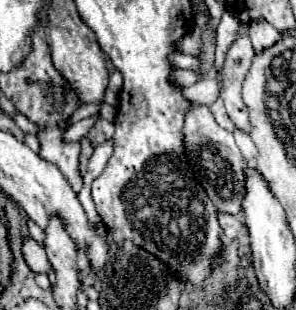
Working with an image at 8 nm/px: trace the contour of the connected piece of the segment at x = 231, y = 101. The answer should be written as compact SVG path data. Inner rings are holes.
M239 23L239 37L233 41L225 55L225 63L221 67L221 99L225 103L227 113L231 115L231 121L245 133L251 131L249 125L249 113L241 99L241 83L245 79L245 73L253 59L253 45L249 39L249 25Z

